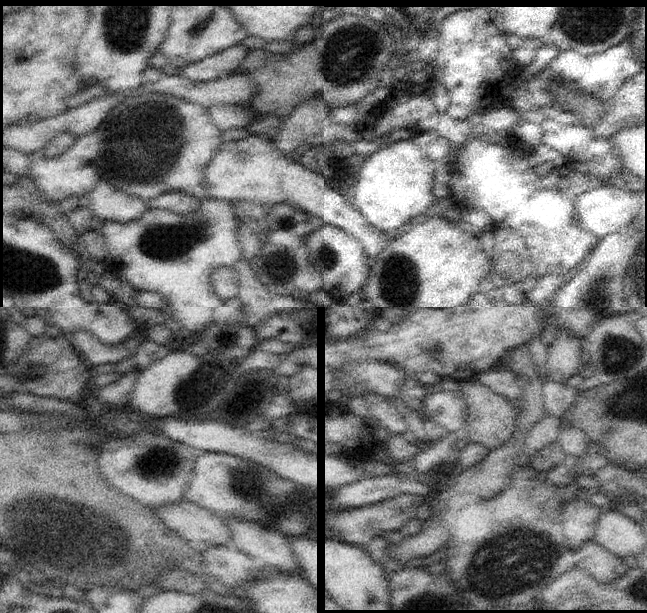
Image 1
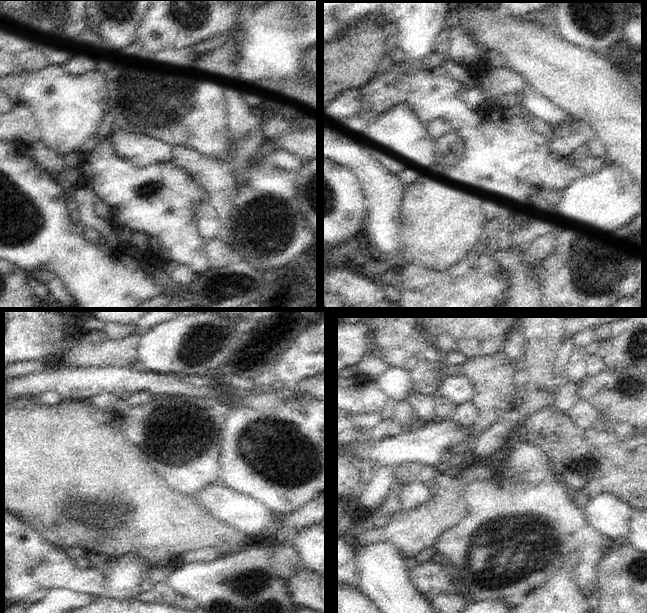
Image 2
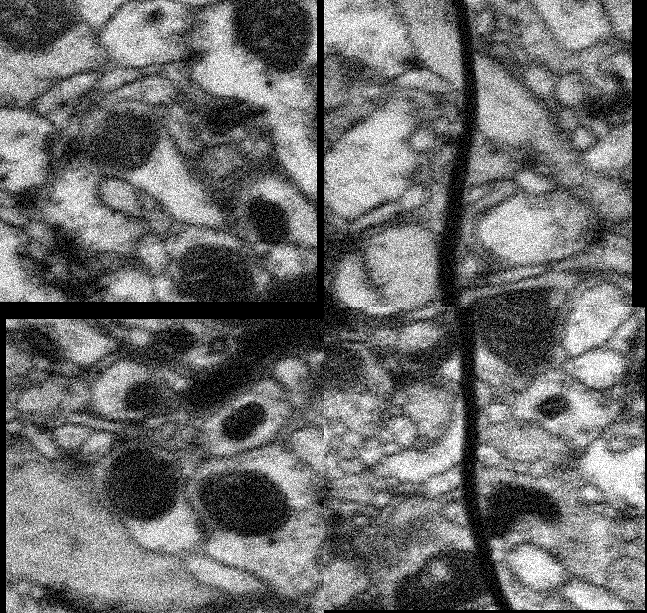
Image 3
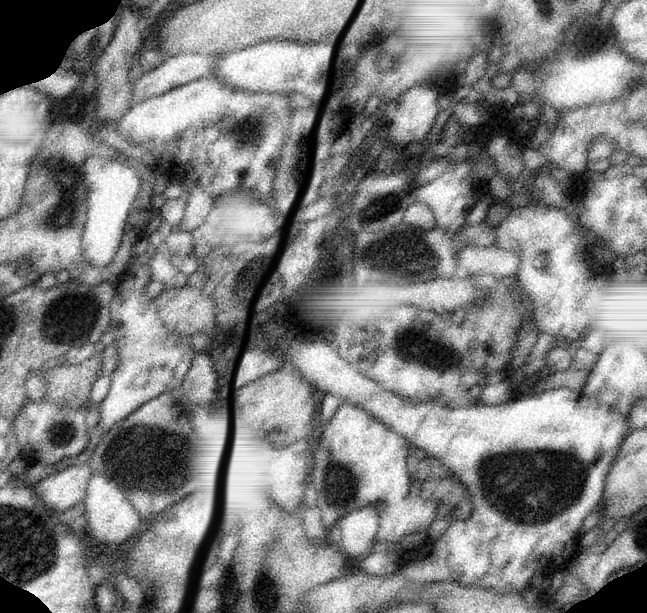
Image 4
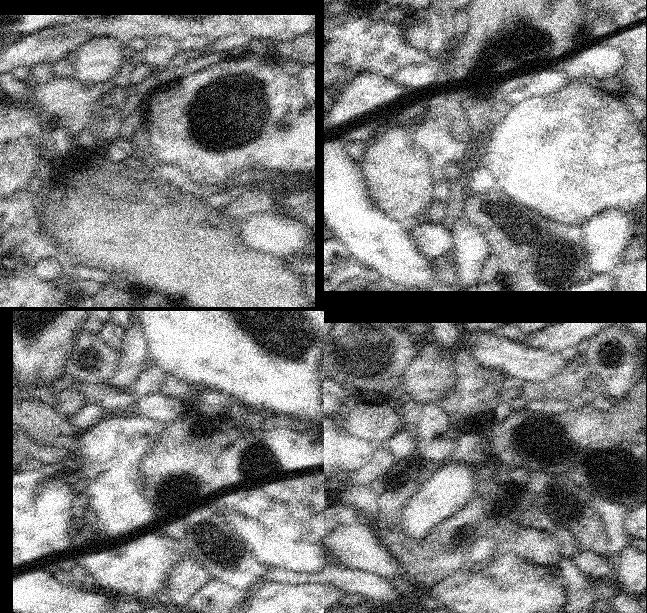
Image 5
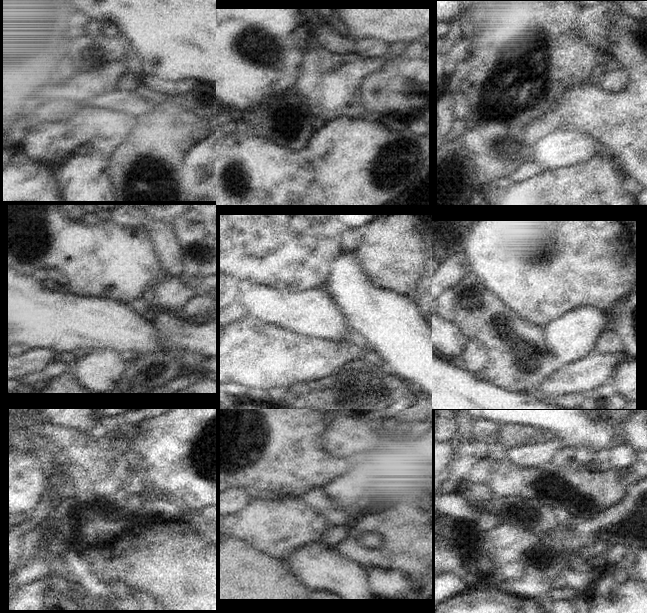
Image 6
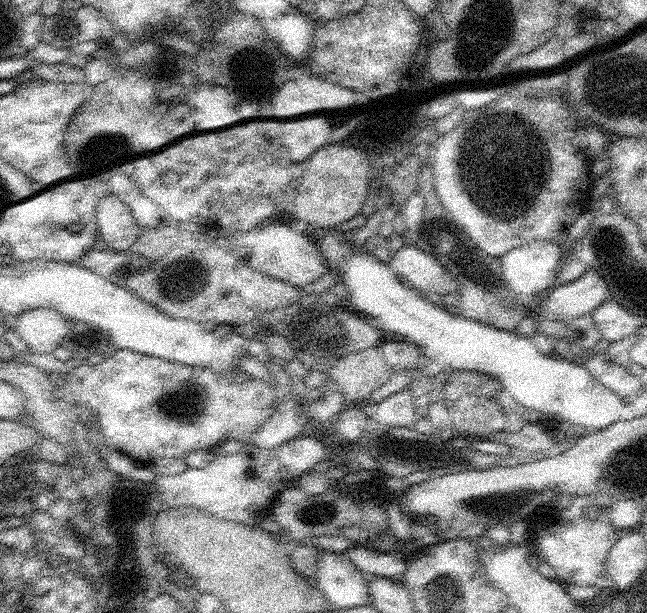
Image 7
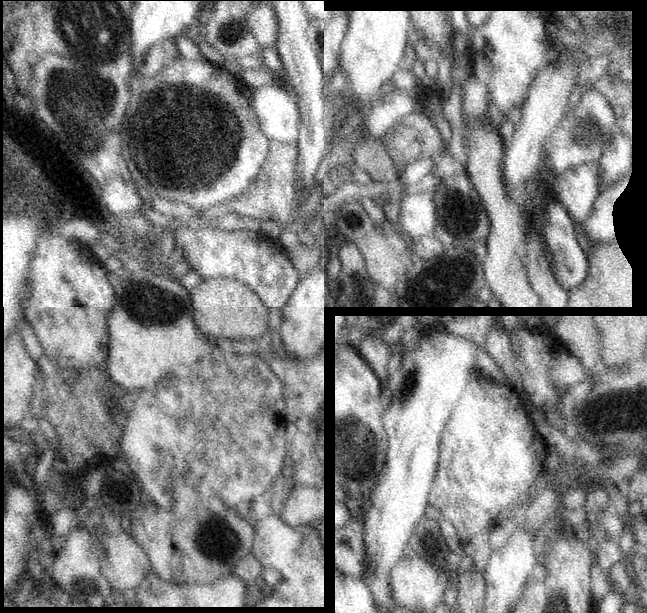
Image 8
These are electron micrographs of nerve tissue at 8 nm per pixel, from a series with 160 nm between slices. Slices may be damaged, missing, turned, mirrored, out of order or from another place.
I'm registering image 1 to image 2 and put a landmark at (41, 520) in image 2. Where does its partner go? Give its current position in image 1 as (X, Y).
(28, 561)

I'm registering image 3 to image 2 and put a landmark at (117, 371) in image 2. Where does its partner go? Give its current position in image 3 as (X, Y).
(81, 412)

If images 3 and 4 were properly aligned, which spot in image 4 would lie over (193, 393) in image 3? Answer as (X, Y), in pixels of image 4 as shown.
(342, 173)

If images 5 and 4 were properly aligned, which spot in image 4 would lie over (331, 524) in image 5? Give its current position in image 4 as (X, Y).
(179, 122)

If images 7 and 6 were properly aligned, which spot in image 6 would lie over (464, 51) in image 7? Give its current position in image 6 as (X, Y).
(497, 78)

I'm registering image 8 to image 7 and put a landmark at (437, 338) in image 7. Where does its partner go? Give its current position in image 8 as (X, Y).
(335, 183)

